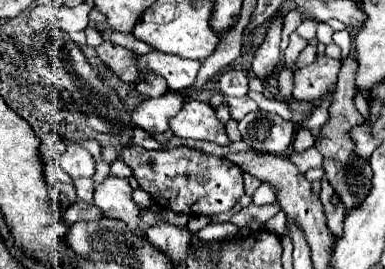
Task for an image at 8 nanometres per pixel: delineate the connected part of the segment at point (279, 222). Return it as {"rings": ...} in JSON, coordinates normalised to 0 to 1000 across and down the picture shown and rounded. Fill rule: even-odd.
{"rings":[[[719,792],[719,799],[709,799],[694,829],[688,829],[688,844],[704,859],[719,859],[719,874],[735,874],[735,859],[740,859],[740,799],[735,792]]]}

